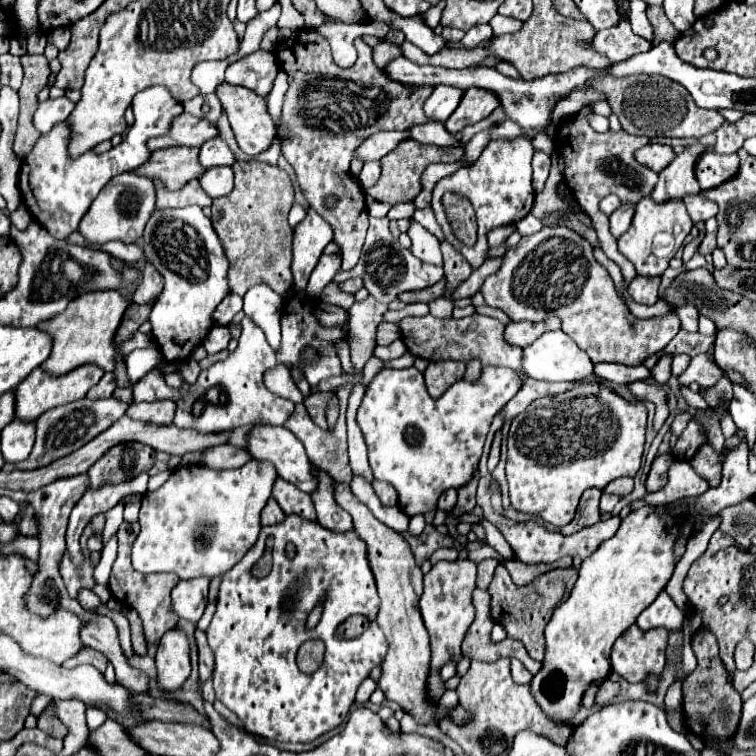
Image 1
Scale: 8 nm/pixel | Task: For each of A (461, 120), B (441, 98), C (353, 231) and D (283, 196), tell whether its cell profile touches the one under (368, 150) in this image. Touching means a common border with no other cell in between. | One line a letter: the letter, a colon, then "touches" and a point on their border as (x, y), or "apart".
A: apart
B: apart
C: touches (375, 133)
D: apart

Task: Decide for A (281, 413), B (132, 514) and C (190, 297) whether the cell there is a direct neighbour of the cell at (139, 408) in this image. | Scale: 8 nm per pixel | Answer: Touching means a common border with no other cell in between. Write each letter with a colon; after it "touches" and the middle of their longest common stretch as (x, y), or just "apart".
A: touches (174, 412)
B: apart
C: apart

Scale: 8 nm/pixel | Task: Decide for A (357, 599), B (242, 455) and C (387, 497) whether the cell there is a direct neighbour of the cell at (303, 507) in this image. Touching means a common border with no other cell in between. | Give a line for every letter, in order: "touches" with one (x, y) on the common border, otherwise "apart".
A: touches (301, 517)
B: apart
C: apart

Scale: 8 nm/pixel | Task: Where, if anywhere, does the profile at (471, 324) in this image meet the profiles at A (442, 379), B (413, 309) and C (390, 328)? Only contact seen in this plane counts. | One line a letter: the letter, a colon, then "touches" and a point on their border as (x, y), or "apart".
A: touches (448, 359)
B: touches (416, 316)
C: touches (400, 330)

